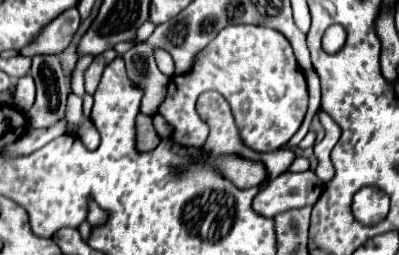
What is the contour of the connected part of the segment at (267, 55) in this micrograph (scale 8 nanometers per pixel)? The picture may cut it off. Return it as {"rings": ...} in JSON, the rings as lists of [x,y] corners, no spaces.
{"rings":[[[247,24],[227,26],[197,54],[187,74],[171,78],[167,96],[159,106],[159,114],[173,126],[171,140],[175,144],[191,148],[205,146],[209,126],[197,114],[195,104],[207,90],[217,90],[223,94],[233,110],[243,144],[255,152],[273,152],[283,148],[299,130],[307,112],[305,74],[297,66],[287,38],[273,28]]]}

